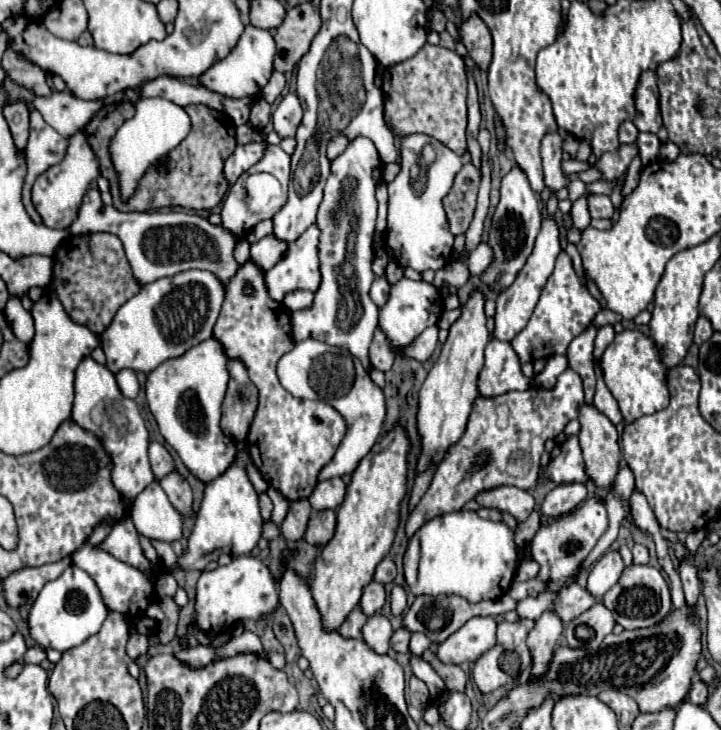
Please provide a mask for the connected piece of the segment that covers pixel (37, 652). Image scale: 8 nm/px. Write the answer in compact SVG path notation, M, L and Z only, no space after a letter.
M30 647L24 655L24 663L42 663L46 659L46 651L42 647Z

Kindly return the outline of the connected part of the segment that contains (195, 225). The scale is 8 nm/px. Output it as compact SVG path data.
M88 191L84 203L80 205L78 219L70 225L72 235L88 235L88 233L114 233L120 237L126 257L132 265L136 279L146 285L162 277L172 277L180 271L188 269L208 269L216 273L222 283L236 273L238 263L232 257L236 237L222 229L220 225L210 225L208 219L190 213L162 213L162 211L148 211L148 213L120 213L114 207L106 207L100 199L100 191Z

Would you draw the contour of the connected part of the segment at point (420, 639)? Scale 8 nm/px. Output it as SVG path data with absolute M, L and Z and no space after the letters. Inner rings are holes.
M414 633L410 639L410 653L412 655L422 655L424 649L428 649L432 643L428 637L424 637L422 633Z

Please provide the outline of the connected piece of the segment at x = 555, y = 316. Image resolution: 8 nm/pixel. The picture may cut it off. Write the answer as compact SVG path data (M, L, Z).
M563 250L558 255L554 273L550 275L546 287L542 289L540 301L534 309L534 315L530 317L528 325L512 339L512 347L520 359L520 363L530 363L534 359L552 357L556 353L566 353L570 341L580 335L598 313L600 303L588 293L582 279L576 275L572 267L572 259Z

